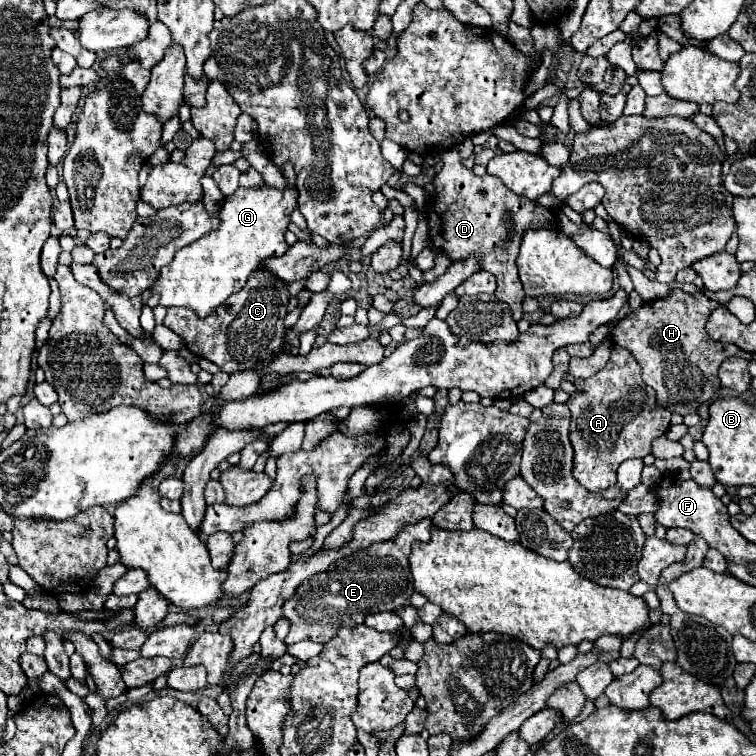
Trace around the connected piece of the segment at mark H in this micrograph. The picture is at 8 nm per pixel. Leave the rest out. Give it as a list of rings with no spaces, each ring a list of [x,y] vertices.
[[[673,289],[665,299],[657,299],[651,303],[645,303],[635,315],[625,317],[623,321],[619,321],[613,329],[611,341],[619,347],[625,347],[641,365],[641,377],[643,381],[655,389],[657,393],[657,403],[665,409],[669,409],[671,413],[679,413],[679,415],[689,415],[695,413],[703,403],[713,401],[719,393],[721,393],[721,381],[717,377],[719,373],[719,365],[731,357],[731,355],[745,355],[739,347],[731,345],[731,343],[721,343],[721,341],[713,341],[707,333],[705,333],[705,321],[709,317],[709,313],[715,309],[715,303],[711,303],[703,293],[697,295],[687,295],[681,289]]]

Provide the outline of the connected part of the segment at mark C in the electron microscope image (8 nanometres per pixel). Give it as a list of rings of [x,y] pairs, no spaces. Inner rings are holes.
[[[257,269],[243,287],[243,291],[231,295],[227,303],[219,305],[205,319],[199,319],[193,311],[187,311],[185,307],[171,307],[167,309],[165,325],[183,337],[191,353],[209,359],[225,373],[235,373],[281,349],[285,335],[283,319],[287,315],[287,303],[287,283],[279,283],[279,279],[271,279],[271,275],[263,275],[263,271]]]

